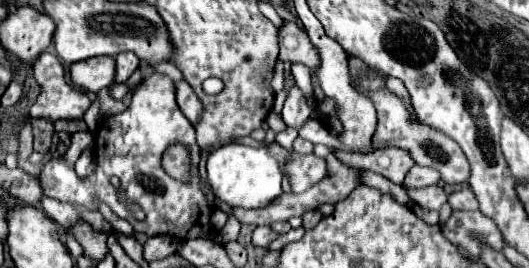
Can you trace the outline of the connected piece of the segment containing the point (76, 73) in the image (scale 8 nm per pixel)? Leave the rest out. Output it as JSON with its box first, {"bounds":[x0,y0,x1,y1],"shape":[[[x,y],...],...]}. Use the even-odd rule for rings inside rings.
{"bounds":[70,56,116,92],"shape":[[[96,56],[92,60],[82,60],[72,64],[70,68],[72,80],[82,90],[100,92],[114,84],[116,76],[116,60],[112,56]]]}

